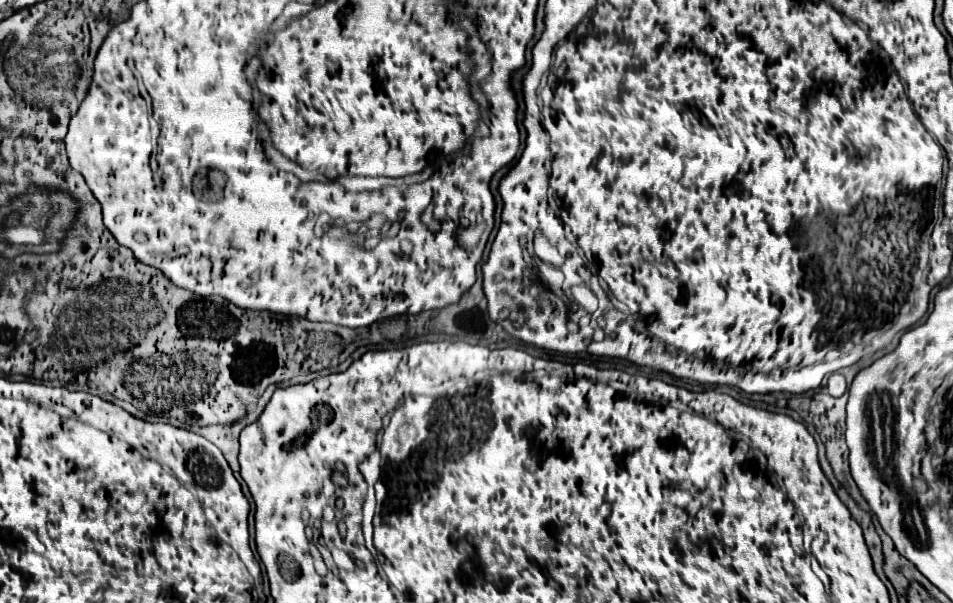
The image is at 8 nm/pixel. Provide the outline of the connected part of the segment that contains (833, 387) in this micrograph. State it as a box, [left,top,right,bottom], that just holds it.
[828,374,846,396]

